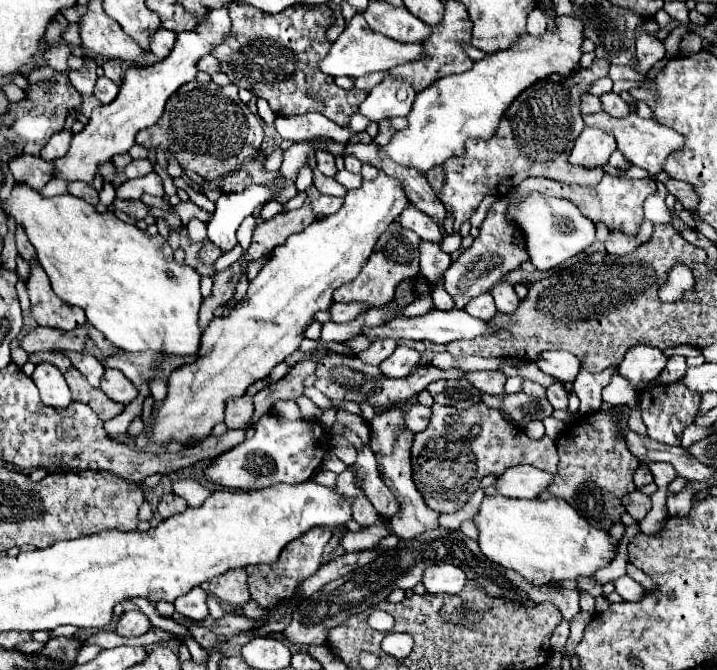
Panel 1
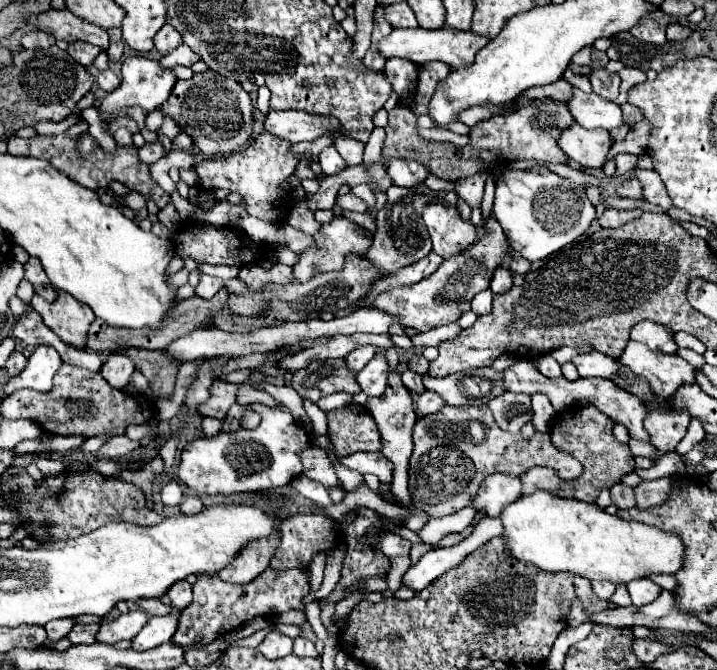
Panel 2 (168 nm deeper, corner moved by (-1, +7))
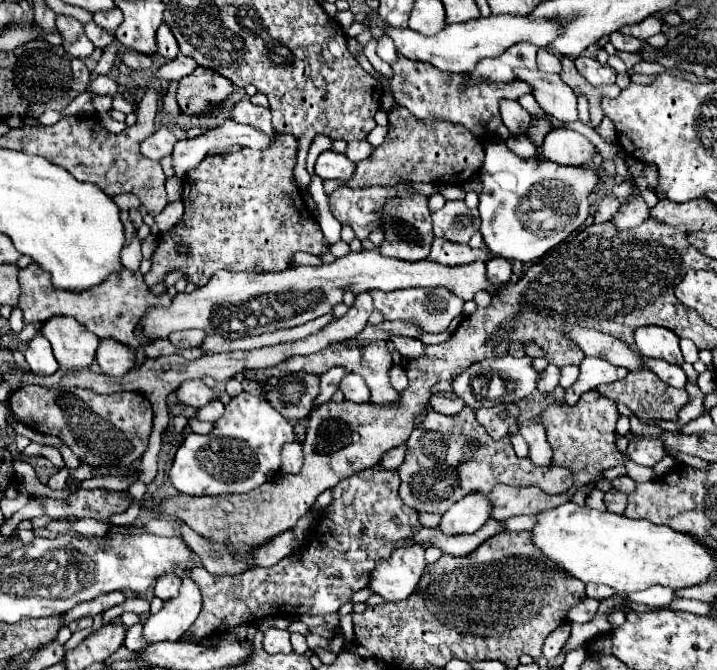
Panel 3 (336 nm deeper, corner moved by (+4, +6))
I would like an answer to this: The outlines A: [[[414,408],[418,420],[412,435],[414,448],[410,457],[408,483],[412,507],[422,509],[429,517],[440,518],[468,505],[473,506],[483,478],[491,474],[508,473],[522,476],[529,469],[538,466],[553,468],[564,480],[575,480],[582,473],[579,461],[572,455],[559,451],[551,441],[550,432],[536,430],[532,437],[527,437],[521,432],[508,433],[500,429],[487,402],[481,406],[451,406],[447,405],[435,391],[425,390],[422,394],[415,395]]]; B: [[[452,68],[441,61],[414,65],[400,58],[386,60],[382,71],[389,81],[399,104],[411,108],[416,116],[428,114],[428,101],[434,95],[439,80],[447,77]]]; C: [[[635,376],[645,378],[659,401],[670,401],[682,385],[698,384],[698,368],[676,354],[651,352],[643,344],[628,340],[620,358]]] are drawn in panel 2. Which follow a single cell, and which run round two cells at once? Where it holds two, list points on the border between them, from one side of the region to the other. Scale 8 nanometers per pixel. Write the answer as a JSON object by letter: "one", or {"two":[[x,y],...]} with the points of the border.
{"A":{"two":[[446,404],[437,411],[418,418]]},"B":{"two":[[418,66],[416,88],[411,108]]},"C":"one"}

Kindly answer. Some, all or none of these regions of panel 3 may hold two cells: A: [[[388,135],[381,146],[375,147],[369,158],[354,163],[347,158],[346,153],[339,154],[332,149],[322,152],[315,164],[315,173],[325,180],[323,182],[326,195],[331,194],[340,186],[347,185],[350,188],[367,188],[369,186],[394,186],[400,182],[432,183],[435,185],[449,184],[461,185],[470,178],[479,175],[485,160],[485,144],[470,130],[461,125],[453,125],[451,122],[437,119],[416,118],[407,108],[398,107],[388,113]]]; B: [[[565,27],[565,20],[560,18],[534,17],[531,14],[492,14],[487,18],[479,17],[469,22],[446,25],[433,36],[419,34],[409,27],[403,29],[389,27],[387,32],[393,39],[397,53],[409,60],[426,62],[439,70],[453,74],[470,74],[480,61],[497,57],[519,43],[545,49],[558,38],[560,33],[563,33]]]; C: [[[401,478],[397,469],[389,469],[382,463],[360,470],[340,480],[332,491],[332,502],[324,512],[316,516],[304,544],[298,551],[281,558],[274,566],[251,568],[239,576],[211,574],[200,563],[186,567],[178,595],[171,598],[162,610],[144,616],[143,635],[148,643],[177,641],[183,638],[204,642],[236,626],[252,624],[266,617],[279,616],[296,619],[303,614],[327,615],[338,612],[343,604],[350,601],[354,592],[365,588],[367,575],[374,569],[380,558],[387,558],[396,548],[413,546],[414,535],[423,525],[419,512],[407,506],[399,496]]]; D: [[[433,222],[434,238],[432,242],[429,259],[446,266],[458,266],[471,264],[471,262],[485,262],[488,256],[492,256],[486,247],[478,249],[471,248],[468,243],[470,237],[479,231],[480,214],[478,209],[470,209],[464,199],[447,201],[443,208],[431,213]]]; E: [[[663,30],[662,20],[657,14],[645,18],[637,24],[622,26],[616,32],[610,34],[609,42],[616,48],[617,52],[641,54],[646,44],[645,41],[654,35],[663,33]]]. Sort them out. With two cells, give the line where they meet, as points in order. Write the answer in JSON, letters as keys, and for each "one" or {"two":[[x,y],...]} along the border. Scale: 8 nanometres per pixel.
{"A":{"two":[[357,163],[352,176],[348,180],[325,181]]},"B":"one","C":{"two":[[190,567],[190,576],[200,590],[201,608],[191,626],[184,633],[184,637]]},"D":{"two":[[434,237],[445,237],[450,241],[467,244]]},"E":{"two":[[617,31],[625,35],[641,38],[644,41]]}}

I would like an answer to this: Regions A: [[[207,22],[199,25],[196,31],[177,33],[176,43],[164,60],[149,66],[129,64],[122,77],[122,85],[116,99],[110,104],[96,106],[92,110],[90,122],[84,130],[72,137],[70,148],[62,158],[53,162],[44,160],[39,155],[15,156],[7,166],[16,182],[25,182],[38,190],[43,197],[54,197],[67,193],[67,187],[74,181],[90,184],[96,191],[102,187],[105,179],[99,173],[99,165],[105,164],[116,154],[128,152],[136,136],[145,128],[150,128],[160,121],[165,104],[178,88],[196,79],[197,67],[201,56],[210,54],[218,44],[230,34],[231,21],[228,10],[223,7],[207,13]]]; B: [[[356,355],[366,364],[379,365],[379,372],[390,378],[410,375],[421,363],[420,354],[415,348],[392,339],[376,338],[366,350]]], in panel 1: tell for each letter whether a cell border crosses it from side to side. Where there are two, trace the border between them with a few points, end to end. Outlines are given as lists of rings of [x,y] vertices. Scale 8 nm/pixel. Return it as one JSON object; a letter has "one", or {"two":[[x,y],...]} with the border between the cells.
{"A":{"two":[[53,161],[53,175],[39,191]]},"B":{"two":[[398,342],[393,351],[379,365]]}}

